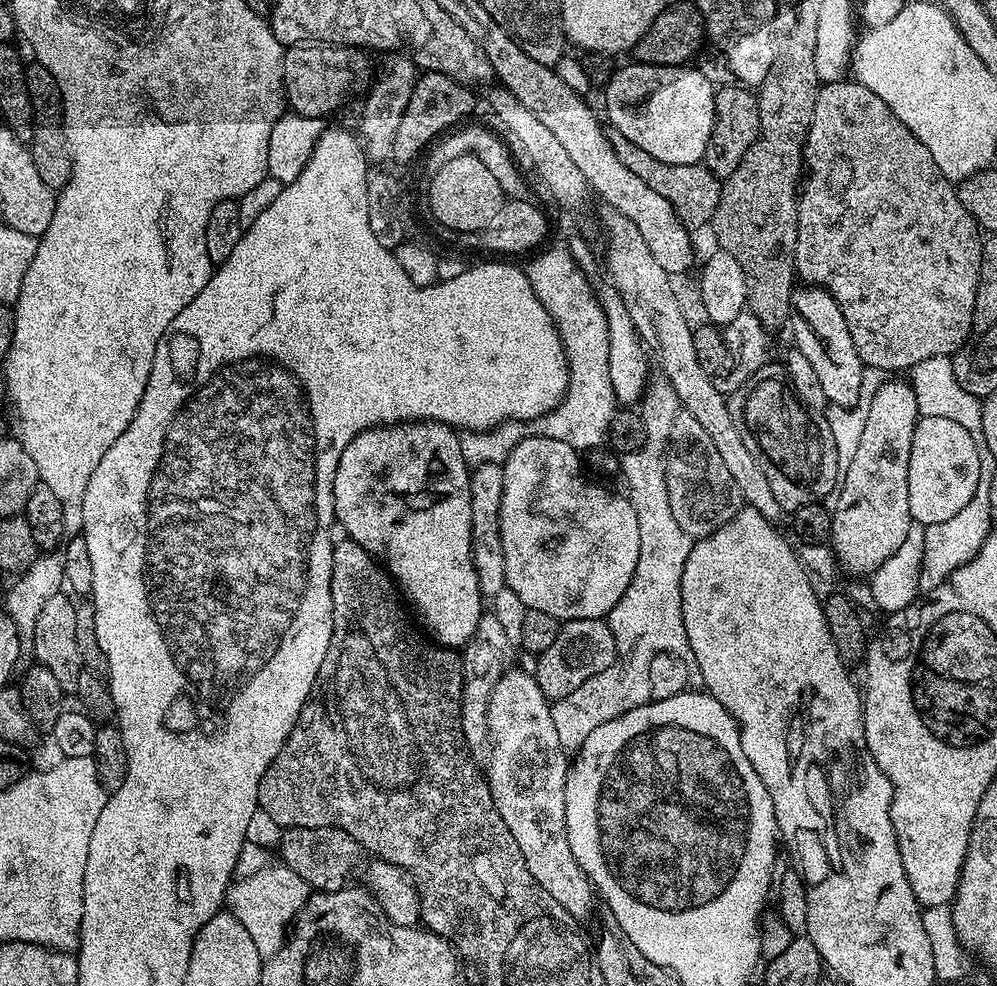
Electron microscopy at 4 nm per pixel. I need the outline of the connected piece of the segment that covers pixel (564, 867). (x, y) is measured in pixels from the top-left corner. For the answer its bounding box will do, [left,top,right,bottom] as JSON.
[486,667,594,922]

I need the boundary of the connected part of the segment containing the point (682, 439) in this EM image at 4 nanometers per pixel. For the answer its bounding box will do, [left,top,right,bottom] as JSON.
[664,410,742,538]

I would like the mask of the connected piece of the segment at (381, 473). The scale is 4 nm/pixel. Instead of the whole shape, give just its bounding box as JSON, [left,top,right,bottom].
[332,420,482,650]

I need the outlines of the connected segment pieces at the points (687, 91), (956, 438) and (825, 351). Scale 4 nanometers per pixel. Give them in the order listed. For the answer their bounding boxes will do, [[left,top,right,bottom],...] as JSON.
[[602,62,716,164],[908,416,981,524],[792,286,866,408]]

